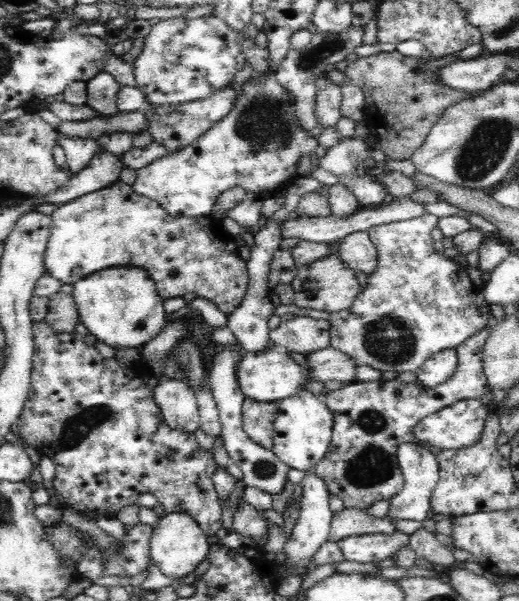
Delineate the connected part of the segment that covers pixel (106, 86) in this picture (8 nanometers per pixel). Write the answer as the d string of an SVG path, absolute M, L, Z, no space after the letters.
M105 71L97 72L87 81L88 99L86 105L97 115L115 117L120 110L117 106L120 86L113 75Z

